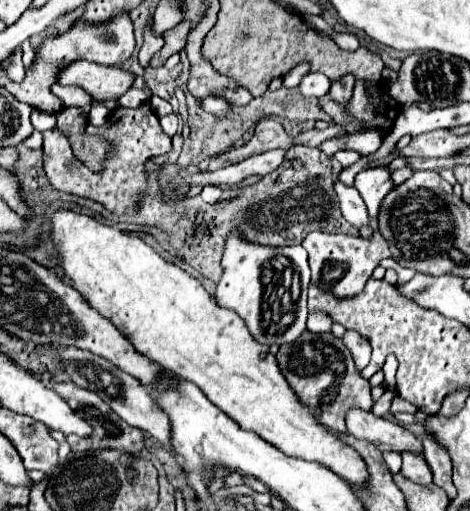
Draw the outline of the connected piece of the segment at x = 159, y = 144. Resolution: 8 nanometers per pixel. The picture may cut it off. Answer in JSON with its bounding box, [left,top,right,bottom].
[43,104,171,214]

